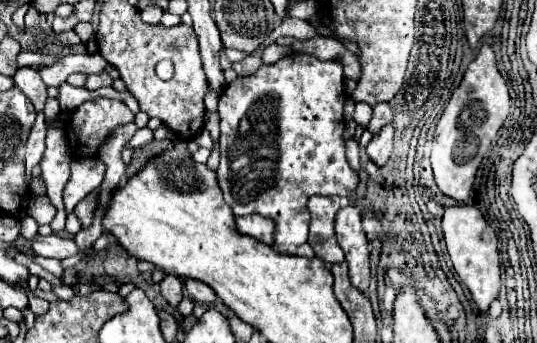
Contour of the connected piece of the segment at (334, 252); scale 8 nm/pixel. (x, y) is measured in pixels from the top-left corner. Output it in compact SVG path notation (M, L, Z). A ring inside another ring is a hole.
M312 196L308 200L308 210L312 214L308 244L316 256L328 264L344 262L344 252L334 236L334 220L340 210L338 196Z

